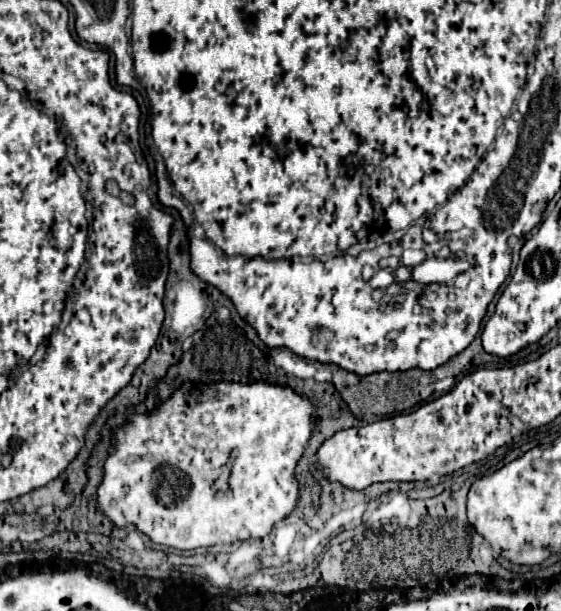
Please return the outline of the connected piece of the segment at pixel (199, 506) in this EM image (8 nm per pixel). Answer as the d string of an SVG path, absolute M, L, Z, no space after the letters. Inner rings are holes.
M220 382L220 384L212 384L212 386L184 386L182 390L178 390L168 402L164 402L156 414L152 416L134 416L130 424L126 424L122 430L116 430L114 438L116 438L116 450L114 454L108 458L106 462L106 476L98 488L98 508L118 526L126 526L126 524L134 524L140 532L144 532L146 536L150 536L152 542L156 544L164 544L176 550L194 550L194 548L206 548L206 546L214 546L214 544L226 544L226 542L236 542L236 540L246 540L246 538L262 538L270 532L270 528L274 526L274 522L286 518L292 508L296 506L298 500L298 482L294 480L294 468L296 462L300 460L304 446L312 434L312 424L314 424L314 402L308 398L298 396L296 392L292 392L290 388L282 388L282 386L272 386L272 384L264 384L264 382L254 382L254 384L228 384L228 382ZM158 466L174 466L180 472L184 472L190 478L190 490L188 494L172 506L164 506L158 498L156 498L156 490L154 490L154 474Z

